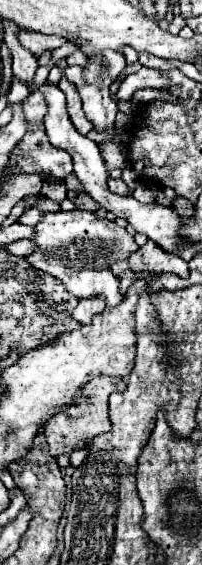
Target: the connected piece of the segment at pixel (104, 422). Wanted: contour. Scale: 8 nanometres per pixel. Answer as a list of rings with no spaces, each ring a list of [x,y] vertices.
[[[99,376],[93,378],[85,388],[81,398],[67,406],[65,410],[61,410],[59,414],[55,414],[55,418],[51,418],[47,422],[47,430],[45,430],[45,438],[49,444],[49,452],[53,458],[61,456],[61,454],[71,454],[77,448],[89,448],[93,438],[109,432],[111,430],[111,422],[109,422],[109,414],[107,414],[107,400],[111,392],[123,392],[125,390],[125,382],[121,382],[119,378],[113,376]]]

